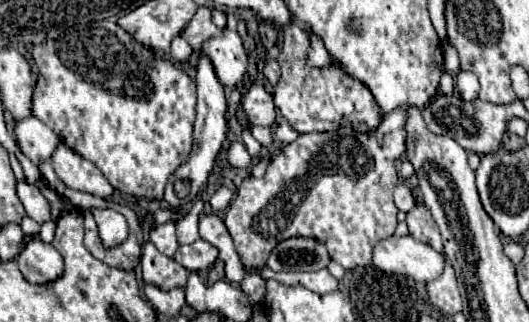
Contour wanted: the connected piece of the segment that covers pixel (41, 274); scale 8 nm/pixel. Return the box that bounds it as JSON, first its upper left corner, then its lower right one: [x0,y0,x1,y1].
[16,237,64,285]

